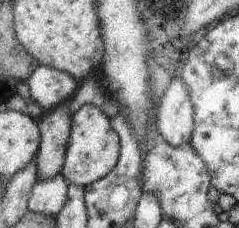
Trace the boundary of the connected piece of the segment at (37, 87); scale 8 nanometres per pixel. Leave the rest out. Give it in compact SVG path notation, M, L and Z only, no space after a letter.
M44 65L35 68L26 82L31 89L31 100L39 104L43 112L71 100L79 83L67 72Z

